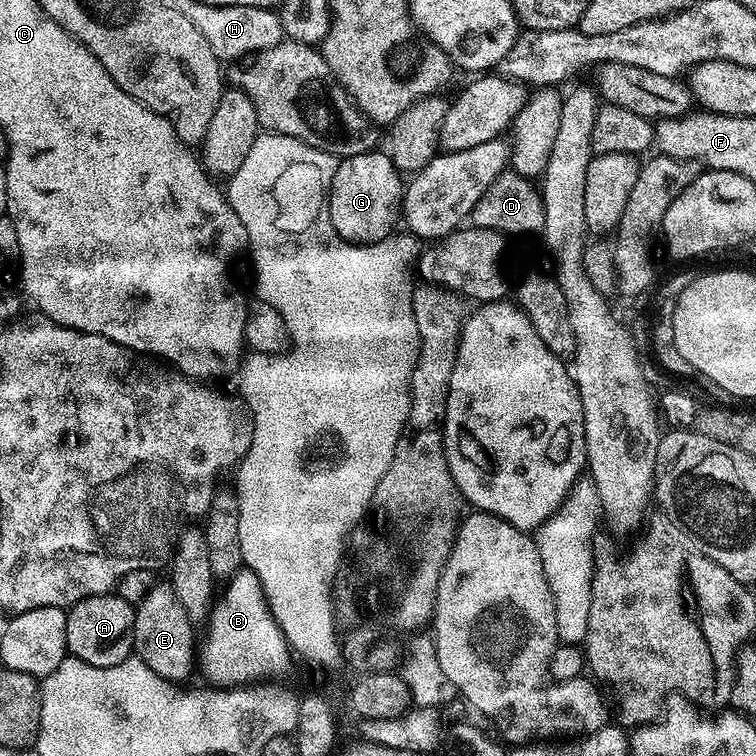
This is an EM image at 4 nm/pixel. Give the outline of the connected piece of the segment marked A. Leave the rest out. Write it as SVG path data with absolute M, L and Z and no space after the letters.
M115 594L82 598L67 609L66 646L69 656L77 656L90 666L118 666L133 655L132 631L136 610L126 598Z

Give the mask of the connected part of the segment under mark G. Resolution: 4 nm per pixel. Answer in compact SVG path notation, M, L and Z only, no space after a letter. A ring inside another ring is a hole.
M376 151L343 157L337 163L332 185L328 188L330 222L336 233L349 244L373 244L387 240L397 231L402 216L405 181L387 151Z

